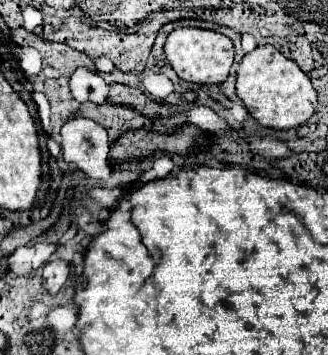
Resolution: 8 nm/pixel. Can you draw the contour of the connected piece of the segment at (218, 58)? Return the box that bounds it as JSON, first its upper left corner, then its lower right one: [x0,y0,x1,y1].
[164,28,234,84]

